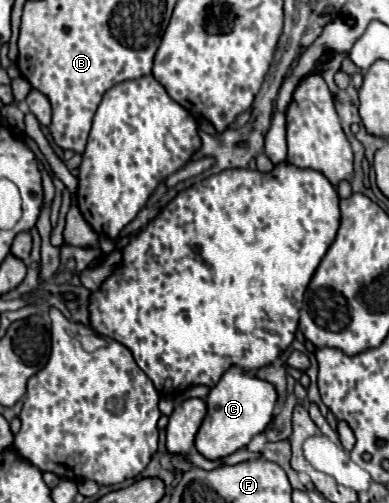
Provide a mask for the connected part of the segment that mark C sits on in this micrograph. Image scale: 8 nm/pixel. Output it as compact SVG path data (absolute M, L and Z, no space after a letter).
M230 368L206 396L208 412L196 434L196 450L210 460L218 460L234 454L240 448L246 448L256 434L262 434L270 428L276 400L278 392L274 384L260 380L258 376L250 376L242 368Z

